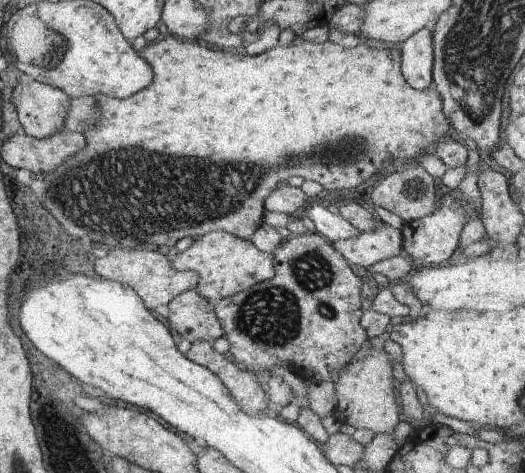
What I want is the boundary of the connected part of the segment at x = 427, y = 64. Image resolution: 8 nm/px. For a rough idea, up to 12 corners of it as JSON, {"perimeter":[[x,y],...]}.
{"perimeter":[[433,32],[401,46],[401,74],[414,88],[433,83]]}

